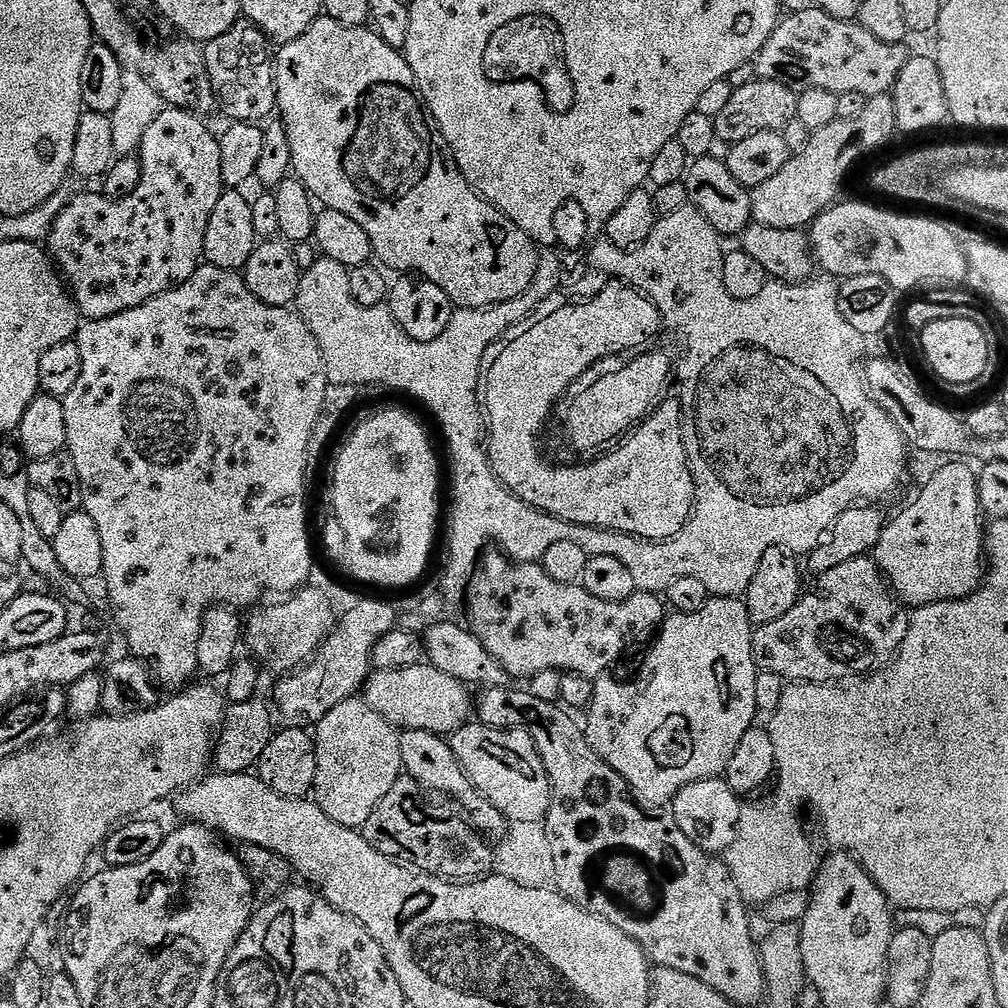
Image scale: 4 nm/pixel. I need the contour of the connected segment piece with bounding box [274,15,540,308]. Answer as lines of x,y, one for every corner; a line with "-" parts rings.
321,15
298,39
287,41
281,47
284,49
280,53
278,51
275,53
276,106
278,118
286,126
286,134
290,138
292,172
295,179
304,183
313,201
319,202
325,208
338,210
338,214
346,214
346,218
354,218
354,222
358,222
358,226
366,230
375,259
385,269
397,268
397,273
415,274
417,277
434,282
442,290
446,290
456,308
493,308
496,304
510,302
521,296
534,282
540,265
538,245
506,213
498,211
489,200
485,200
466,182
456,164
456,159
448,151
443,139
438,138
438,129
432,117
428,115
403,51
396,49
395,52
384,40
387,39
381,33
373,32
371,27
351,28
342,22
332,20
329,16

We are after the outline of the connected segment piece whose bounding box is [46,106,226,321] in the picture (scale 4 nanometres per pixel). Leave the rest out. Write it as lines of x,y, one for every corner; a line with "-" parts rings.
165,107
157,114
150,126
147,126
139,144
138,159
141,164
141,181
132,193
120,199
108,199
99,191
84,192
81,196
73,195
65,204
64,209
58,214
56,221
52,223
52,231
46,237
46,248
50,253
61,277
66,281
70,289
70,295
76,302
76,310
85,321
105,320
114,314
122,314
134,306
142,306
147,300
161,296
175,288
177,284
184,283
196,273
198,265
204,255
204,239
206,238
206,226
210,222
210,214
214,214
214,206
218,206
218,198
226,190
222,182
222,154
220,153
220,141
217,133
211,132
203,124
197,113
187,108

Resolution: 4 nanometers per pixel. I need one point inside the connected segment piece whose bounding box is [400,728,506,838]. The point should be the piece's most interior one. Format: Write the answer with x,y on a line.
427,756

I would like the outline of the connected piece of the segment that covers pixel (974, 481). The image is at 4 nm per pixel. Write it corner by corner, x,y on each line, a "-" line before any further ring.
956,458
944,462
925,482
920,497
885,523
874,549
874,559
884,573
884,579
892,585
892,591
905,605
917,609
943,600
961,600
979,590
986,575
986,524
980,521
980,516
982,509
977,469

